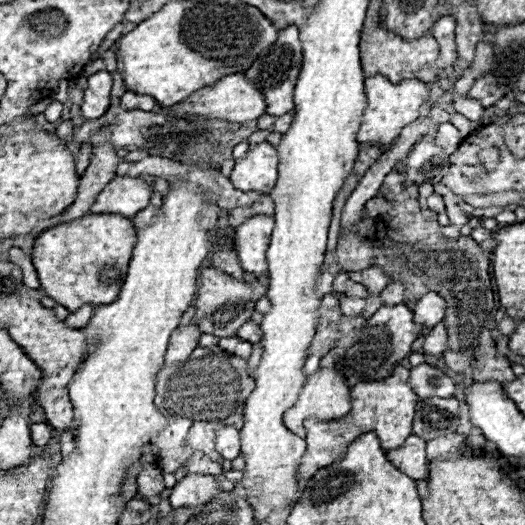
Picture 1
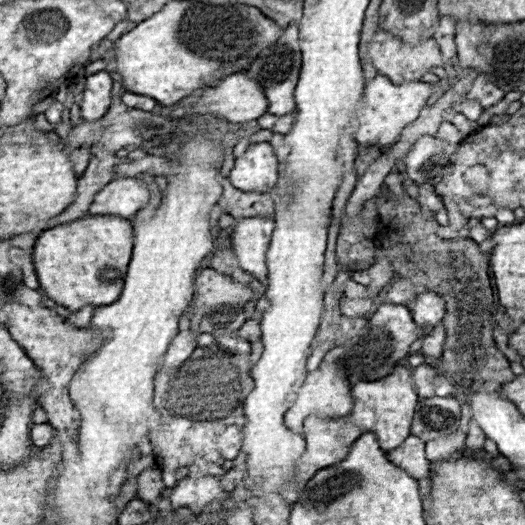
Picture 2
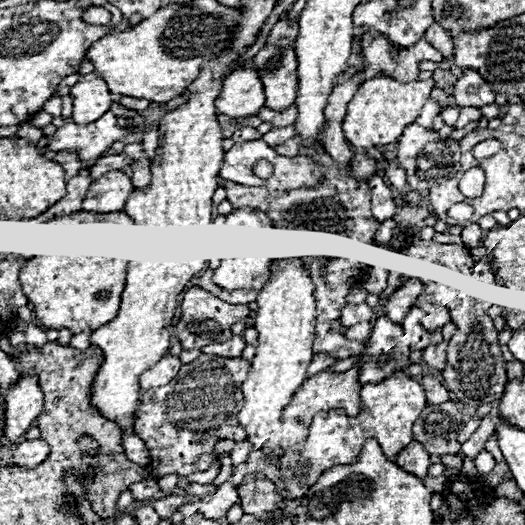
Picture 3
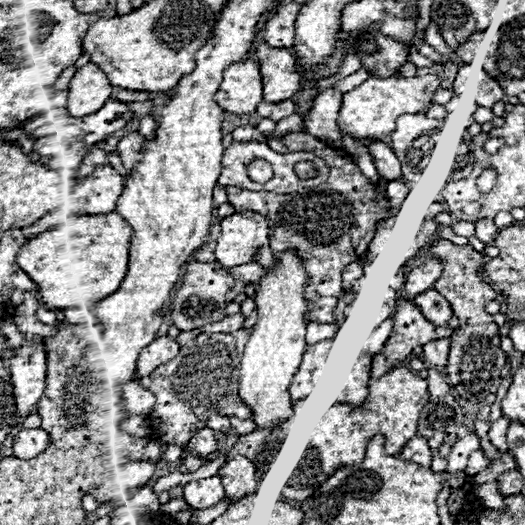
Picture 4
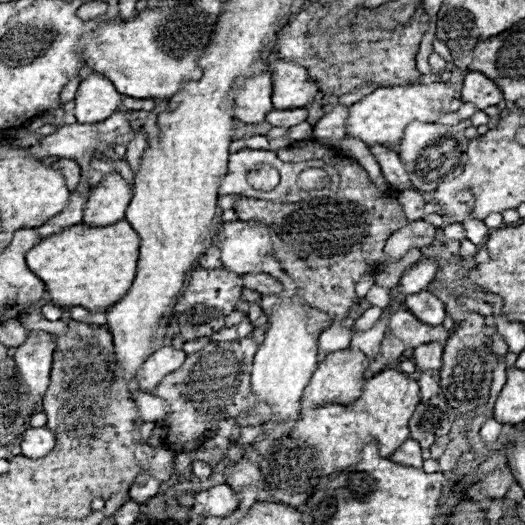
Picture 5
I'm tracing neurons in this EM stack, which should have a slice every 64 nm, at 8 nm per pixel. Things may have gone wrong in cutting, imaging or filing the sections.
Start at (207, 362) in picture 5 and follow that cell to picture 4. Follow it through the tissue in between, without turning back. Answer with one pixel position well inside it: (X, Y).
(204, 380)

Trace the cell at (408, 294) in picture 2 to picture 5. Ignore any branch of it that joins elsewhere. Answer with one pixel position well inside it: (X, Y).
(419, 277)

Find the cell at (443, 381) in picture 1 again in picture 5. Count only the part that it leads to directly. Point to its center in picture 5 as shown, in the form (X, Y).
(429, 385)

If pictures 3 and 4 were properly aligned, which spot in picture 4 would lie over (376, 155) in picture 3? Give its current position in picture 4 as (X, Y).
(371, 147)

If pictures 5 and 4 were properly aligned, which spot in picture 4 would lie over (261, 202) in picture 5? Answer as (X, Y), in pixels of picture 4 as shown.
(256, 195)

